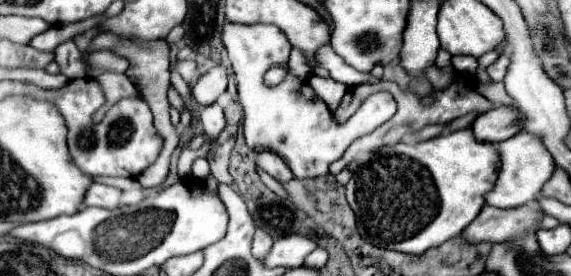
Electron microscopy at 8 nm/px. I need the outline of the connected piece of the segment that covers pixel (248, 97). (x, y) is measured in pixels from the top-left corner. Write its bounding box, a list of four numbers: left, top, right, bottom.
[223,23,395,179]

